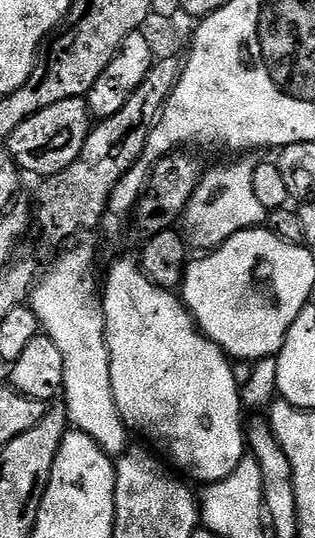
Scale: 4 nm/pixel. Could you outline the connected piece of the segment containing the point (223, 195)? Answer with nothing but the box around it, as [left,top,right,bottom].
[185,154,269,250]

